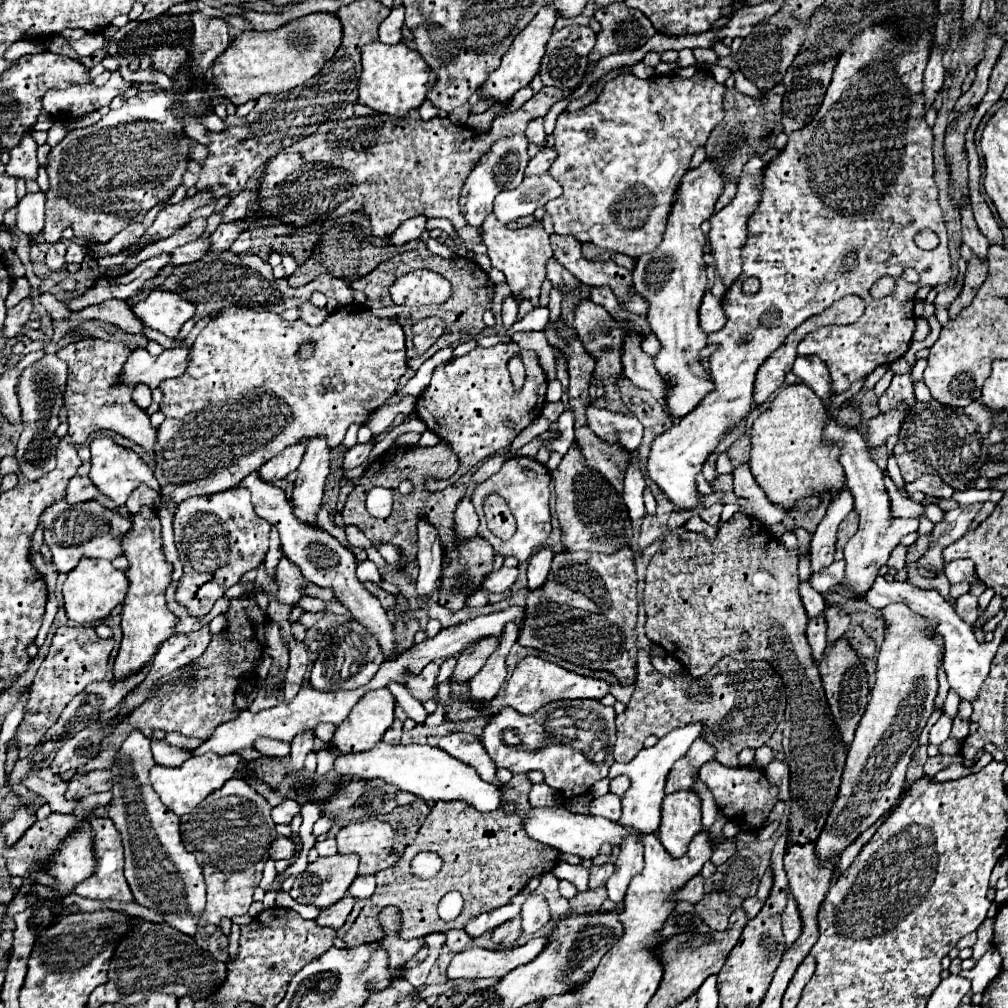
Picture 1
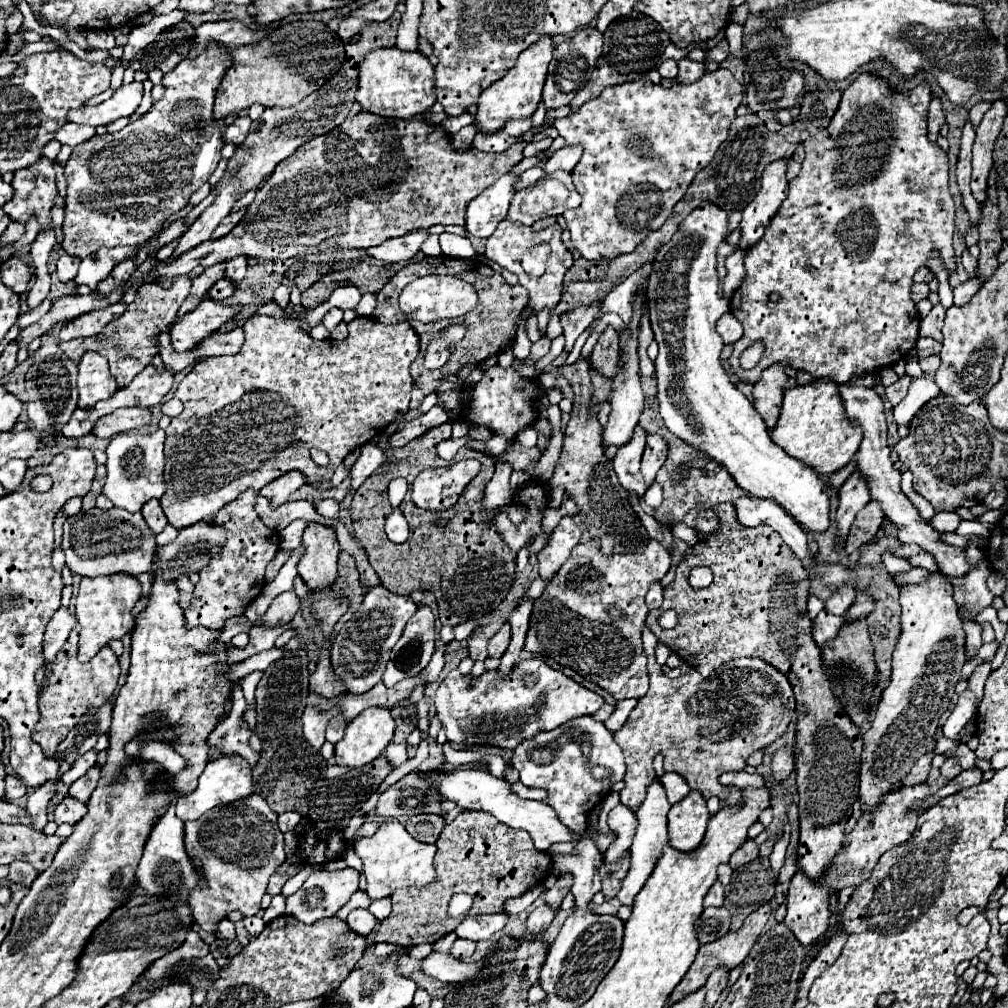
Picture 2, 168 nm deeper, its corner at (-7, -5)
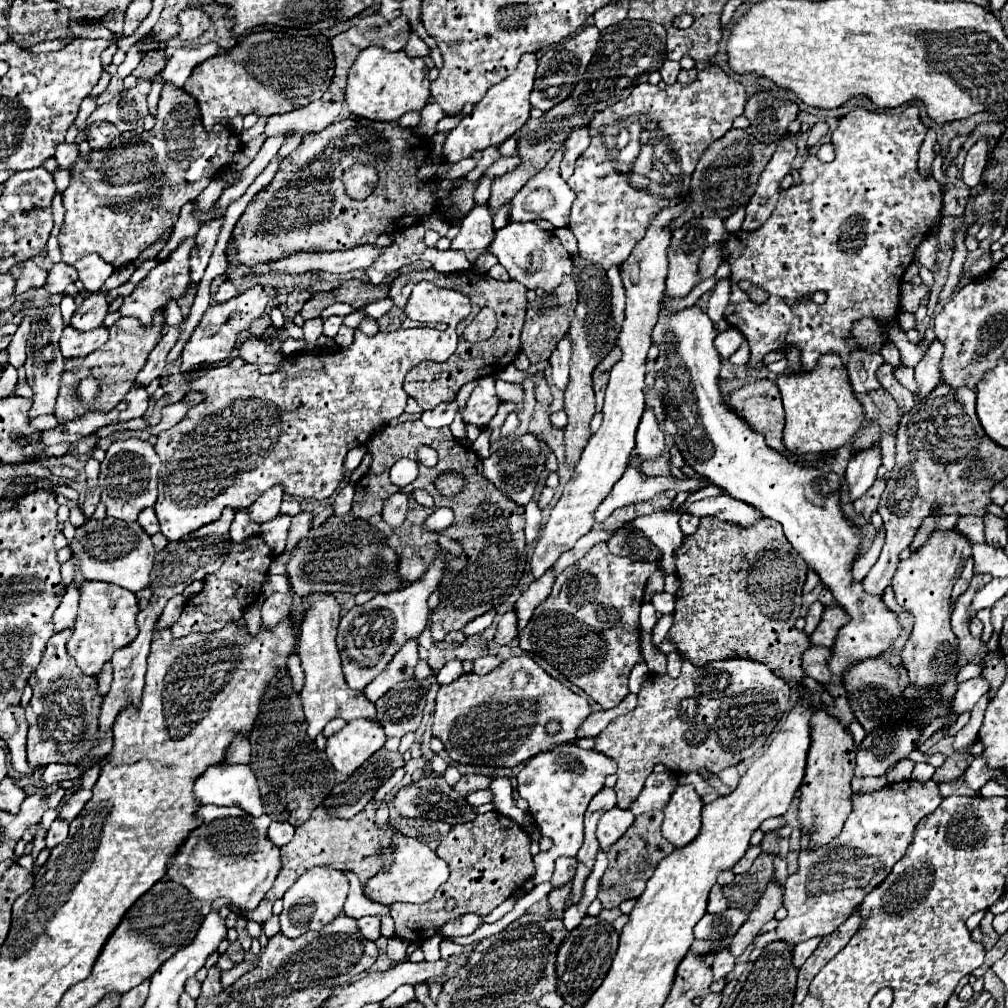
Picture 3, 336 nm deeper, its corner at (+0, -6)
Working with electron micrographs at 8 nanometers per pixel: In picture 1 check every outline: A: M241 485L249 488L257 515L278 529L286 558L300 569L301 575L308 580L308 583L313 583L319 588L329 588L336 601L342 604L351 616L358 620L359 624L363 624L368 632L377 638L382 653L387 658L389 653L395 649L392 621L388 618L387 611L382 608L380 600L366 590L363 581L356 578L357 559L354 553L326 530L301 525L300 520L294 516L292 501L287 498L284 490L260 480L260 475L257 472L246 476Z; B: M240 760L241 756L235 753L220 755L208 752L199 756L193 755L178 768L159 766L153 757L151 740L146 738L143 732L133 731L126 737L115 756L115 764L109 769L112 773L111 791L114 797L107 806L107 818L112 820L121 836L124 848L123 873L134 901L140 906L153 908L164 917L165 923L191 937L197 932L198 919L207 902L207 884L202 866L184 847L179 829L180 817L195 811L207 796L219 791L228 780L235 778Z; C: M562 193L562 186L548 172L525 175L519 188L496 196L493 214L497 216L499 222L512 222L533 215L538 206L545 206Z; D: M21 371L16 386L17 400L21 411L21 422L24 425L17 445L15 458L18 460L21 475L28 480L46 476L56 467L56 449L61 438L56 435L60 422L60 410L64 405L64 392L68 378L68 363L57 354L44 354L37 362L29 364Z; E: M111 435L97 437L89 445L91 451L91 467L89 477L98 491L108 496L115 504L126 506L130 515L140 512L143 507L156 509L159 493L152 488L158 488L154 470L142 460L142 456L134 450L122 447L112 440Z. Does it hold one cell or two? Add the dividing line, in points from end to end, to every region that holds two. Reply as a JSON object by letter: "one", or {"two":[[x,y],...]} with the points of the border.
{"A":"one","B":{"two":[[155,765],[150,769],[149,781],[161,801],[179,817]]},"C":"one","D":"one","E":{"two":[[151,488],[147,484],[140,484],[127,497],[125,505]]}}

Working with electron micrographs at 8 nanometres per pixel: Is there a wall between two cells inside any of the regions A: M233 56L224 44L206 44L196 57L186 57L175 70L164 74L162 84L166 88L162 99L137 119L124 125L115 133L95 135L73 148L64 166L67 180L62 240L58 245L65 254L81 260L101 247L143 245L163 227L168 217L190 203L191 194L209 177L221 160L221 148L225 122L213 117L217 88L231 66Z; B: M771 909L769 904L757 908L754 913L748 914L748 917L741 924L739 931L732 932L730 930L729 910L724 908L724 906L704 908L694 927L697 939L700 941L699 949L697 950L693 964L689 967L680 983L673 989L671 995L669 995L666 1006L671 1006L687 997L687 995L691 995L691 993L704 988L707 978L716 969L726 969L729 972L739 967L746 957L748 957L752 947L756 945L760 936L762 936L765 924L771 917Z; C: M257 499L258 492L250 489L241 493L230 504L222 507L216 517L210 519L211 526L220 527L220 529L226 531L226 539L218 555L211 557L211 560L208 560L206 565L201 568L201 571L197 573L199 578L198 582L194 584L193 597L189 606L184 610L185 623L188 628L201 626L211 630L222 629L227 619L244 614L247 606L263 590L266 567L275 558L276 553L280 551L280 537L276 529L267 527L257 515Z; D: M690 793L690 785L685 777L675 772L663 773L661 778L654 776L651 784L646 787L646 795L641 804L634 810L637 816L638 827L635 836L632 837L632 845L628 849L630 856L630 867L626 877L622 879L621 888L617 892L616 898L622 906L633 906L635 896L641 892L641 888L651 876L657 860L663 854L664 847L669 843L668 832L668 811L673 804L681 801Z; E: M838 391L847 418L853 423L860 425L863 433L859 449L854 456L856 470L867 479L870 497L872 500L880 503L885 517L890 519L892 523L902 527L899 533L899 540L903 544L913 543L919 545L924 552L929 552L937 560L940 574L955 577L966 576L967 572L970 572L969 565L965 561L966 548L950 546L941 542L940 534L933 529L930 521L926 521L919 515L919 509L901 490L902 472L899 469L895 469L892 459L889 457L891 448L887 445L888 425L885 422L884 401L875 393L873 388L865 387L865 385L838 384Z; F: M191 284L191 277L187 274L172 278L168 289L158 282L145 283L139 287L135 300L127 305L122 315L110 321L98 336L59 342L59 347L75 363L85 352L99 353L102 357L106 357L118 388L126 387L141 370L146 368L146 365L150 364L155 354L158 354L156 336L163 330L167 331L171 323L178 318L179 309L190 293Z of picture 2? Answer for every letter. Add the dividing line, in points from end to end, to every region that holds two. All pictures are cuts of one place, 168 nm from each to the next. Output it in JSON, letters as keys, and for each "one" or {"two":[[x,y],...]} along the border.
{"A":"one","B":{"two":[[730,931],[710,942],[700,944]]},"C":"one","D":{"two":[[660,778],[659,781],[665,791],[666,798],[672,805]]},"E":"one","F":"one"}

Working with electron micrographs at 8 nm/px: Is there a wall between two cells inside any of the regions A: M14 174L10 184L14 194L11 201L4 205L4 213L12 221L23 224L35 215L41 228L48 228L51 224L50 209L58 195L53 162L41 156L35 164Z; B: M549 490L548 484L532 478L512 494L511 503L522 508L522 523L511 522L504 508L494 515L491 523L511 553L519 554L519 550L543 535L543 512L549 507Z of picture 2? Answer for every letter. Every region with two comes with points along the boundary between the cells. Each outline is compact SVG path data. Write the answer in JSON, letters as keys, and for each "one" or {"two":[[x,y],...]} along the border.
{"A":"one","B":"one"}

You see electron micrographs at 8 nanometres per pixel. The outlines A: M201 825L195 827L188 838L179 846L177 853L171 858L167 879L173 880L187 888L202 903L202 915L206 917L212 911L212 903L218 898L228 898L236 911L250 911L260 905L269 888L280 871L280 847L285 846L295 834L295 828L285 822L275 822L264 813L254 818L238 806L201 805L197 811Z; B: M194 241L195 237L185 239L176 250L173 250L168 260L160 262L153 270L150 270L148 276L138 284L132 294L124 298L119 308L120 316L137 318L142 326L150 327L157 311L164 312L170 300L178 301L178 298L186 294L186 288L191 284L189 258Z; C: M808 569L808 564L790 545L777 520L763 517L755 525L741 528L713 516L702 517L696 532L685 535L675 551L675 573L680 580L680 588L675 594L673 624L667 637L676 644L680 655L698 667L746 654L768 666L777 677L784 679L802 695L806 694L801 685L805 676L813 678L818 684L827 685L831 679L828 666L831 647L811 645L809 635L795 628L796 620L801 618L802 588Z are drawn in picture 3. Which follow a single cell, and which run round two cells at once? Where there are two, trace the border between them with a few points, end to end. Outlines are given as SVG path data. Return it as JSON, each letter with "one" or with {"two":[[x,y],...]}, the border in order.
{"A":{"two":[[272,820],[266,833],[279,847]]},"B":"one","C":{"two":[[811,645],[800,656],[800,665],[805,675]]}}

